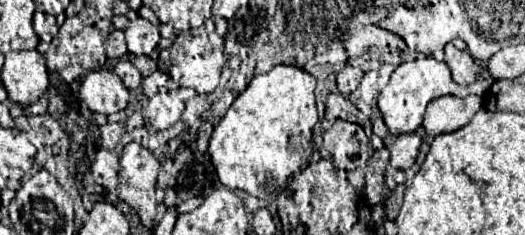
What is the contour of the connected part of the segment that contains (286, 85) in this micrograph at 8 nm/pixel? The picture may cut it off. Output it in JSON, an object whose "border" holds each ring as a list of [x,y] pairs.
{"border":[[[277,65],[269,73],[251,79],[249,87],[233,101],[227,115],[213,129],[213,135],[209,139],[211,161],[215,165],[219,181],[227,189],[231,191],[239,189],[245,191],[247,195],[263,199],[273,191],[277,191],[287,181],[289,175],[305,167],[307,159],[311,157],[311,127],[317,123],[313,89],[315,79],[307,71],[291,65]]]}

